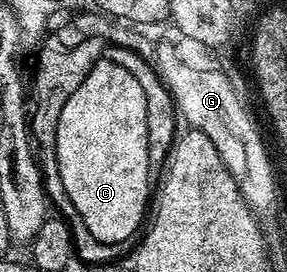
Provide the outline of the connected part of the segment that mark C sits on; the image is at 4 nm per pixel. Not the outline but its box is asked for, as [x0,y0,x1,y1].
[56,59,152,245]

